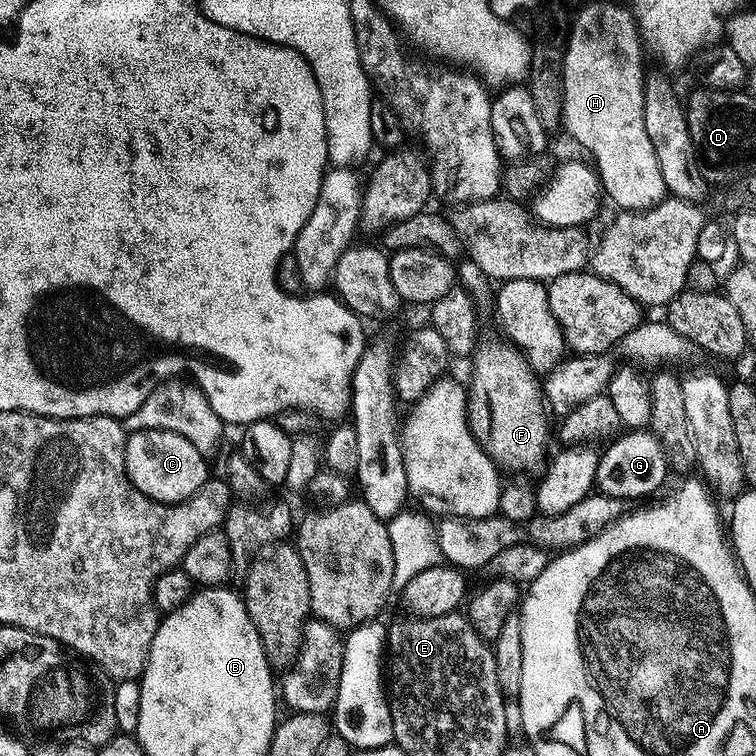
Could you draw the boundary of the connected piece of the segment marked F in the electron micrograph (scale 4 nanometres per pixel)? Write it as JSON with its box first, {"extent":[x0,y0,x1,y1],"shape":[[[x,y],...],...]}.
{"extent":[466,339,554,472],"shape":[[[507,339],[484,340],[477,343],[472,363],[472,385],[466,388],[468,402],[468,428],[473,438],[480,444],[480,448],[490,457],[497,469],[508,472],[536,472],[545,467],[549,459],[548,439],[553,439],[554,428],[548,425],[550,408],[546,403],[546,395],[542,387],[542,380],[538,373],[528,364],[527,357]]]}

